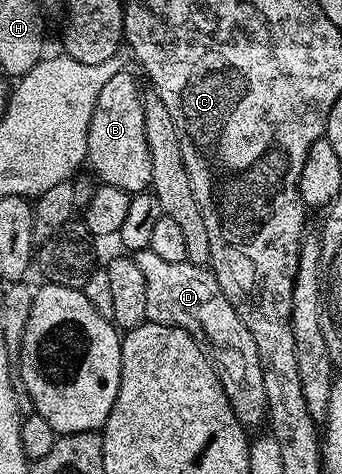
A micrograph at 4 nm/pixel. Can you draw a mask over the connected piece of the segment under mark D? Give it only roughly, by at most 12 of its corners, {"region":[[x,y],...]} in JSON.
{"region":[[134,258],[148,319],[228,362],[224,392],[248,429],[268,413],[258,345],[208,267]]}

